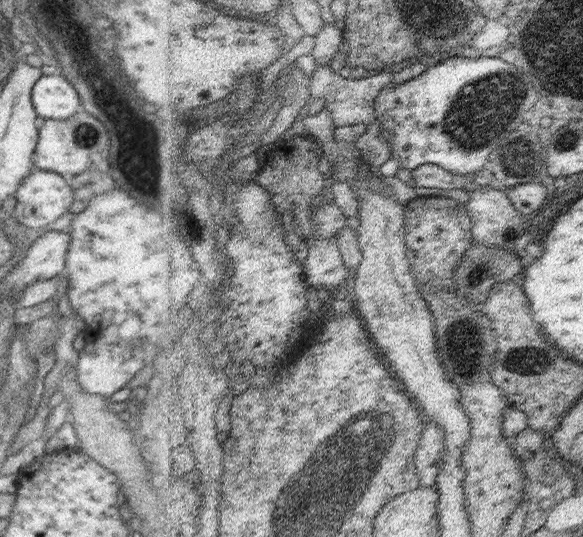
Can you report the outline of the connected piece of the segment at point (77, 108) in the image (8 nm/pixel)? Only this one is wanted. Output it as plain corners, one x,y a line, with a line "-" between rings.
62,74
42,75
32,87
31,103
40,120
67,120
82,110
77,92

